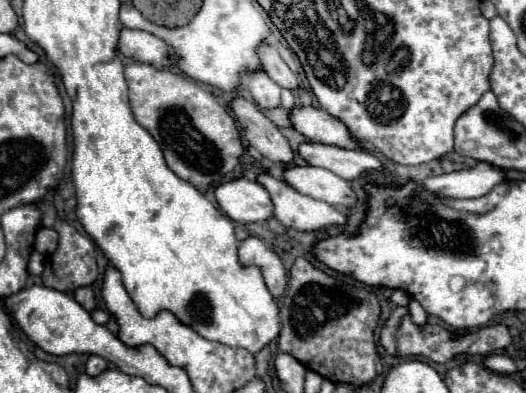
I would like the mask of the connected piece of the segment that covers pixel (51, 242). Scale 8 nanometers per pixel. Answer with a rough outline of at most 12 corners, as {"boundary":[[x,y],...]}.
{"boundary":[[55,230],[37,232],[35,250],[51,254],[57,248]]}

